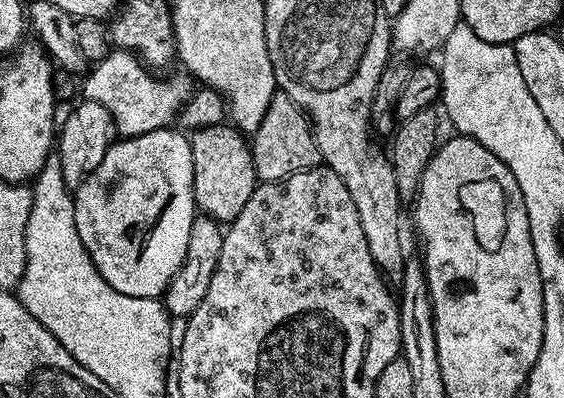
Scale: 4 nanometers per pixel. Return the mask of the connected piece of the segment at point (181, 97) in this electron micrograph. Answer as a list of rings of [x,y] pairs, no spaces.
[[[113,48],[103,61],[96,63],[84,75],[84,97],[88,101],[103,104],[103,108],[111,112],[113,123],[117,126],[121,138],[155,134],[176,123],[177,113],[181,111],[183,104],[192,96],[195,89],[194,79],[184,72],[173,74],[170,78],[161,77],[165,76],[154,76],[150,67],[130,50]]]

